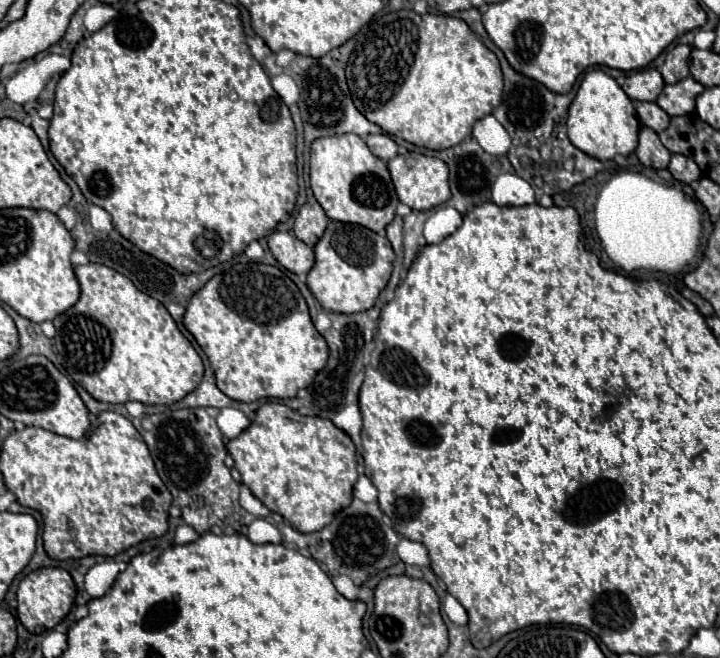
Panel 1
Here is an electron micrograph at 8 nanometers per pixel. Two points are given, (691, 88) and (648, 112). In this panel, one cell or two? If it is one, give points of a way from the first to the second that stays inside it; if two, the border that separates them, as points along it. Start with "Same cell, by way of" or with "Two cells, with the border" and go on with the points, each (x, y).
Two cells, with the border (656, 102), (672, 118)

